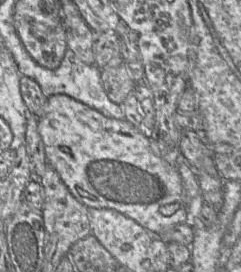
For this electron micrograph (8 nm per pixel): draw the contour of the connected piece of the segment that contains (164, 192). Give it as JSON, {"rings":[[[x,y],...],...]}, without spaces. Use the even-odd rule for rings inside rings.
{"rings":[[[57,94],[48,97],[44,114],[38,118],[38,132],[49,166],[59,174],[71,194],[86,207],[116,210],[136,221],[154,237],[159,237],[170,226],[189,221],[178,168],[158,154],[148,132],[137,129],[126,119],[106,117],[68,95]]]}

